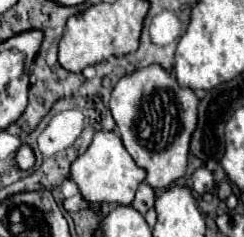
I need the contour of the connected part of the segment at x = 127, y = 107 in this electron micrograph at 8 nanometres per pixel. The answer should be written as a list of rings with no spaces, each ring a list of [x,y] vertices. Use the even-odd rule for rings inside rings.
[[[154,63],[118,79],[110,97],[110,113],[126,151],[146,171],[146,183],[154,191],[164,191],[184,177],[190,139],[198,125],[198,97],[190,87],[182,87],[172,71]]]

